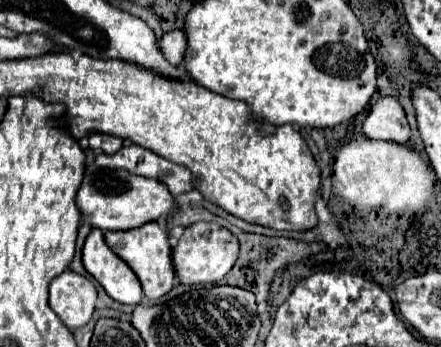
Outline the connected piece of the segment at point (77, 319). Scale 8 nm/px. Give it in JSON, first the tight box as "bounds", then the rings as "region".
{"bounds":[50,270,96,330],"region":[[[66,270],[50,282],[50,308],[74,330],[86,326],[96,306],[96,286],[82,274]]]}

